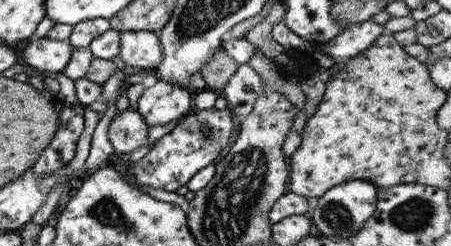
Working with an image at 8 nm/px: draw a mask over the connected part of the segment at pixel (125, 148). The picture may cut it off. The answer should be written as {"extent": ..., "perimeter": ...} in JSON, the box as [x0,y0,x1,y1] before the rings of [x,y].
{"extent":[108,107,149,160],"perimeter":[[[128,107],[114,116],[108,133],[114,153],[127,160],[133,149],[148,145],[148,129],[149,126],[138,110]]]}

